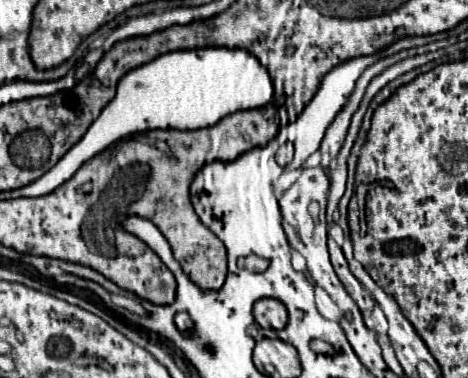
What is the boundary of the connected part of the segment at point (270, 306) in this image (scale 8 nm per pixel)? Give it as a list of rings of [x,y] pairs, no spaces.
[[[260,299],[253,306],[253,316],[261,328],[281,330],[287,325],[287,309],[277,299]]]

